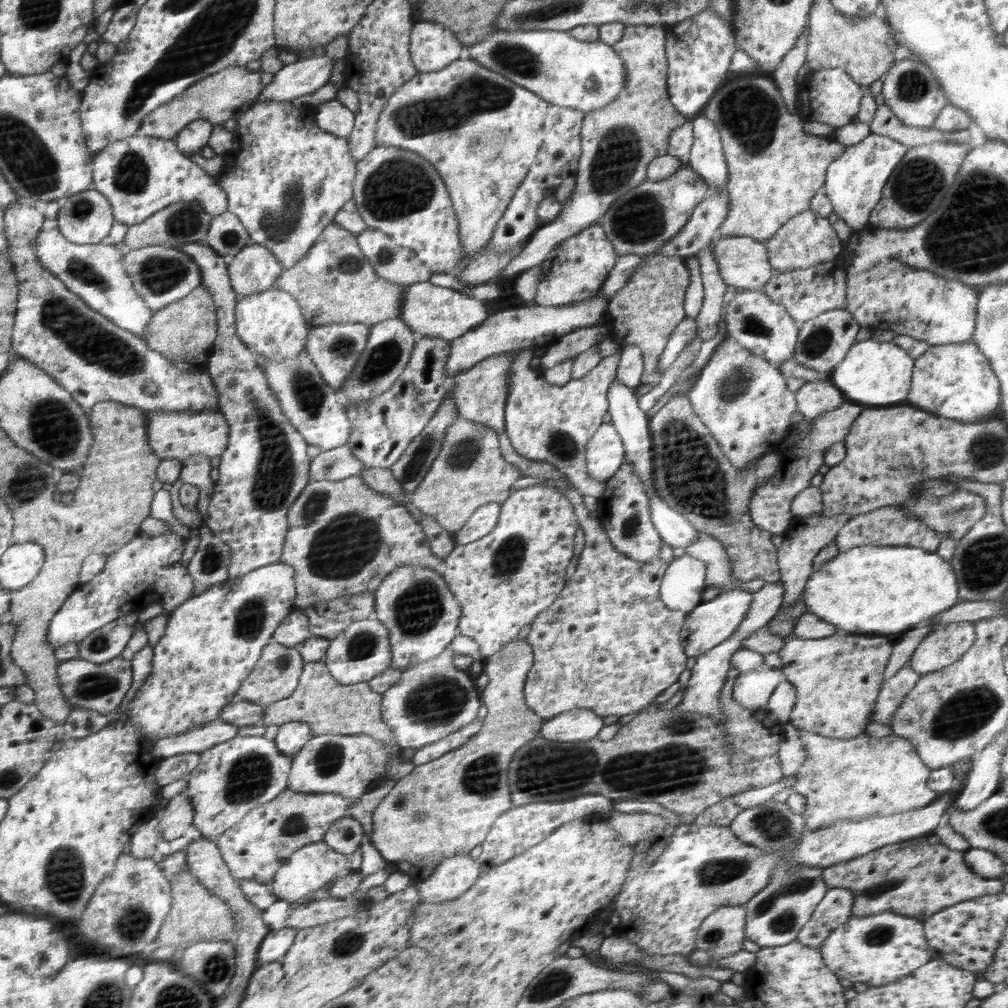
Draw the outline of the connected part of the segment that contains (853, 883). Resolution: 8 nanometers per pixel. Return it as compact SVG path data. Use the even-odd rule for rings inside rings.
M932 833L874 849L852 861L826 867L822 874L829 888L842 887L852 891L851 914L856 917L894 912L924 921L945 908L1000 894L1005 889L1001 878L977 875L964 862L963 851L950 849Z

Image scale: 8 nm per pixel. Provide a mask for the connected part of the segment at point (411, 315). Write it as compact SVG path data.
M428 280L407 286L398 318L402 318L418 337L430 335L430 337L454 340L470 332L470 329L474 330L476 326L480 326L486 318L494 316L496 312L500 312L500 306L494 304L493 301L468 297L448 287L435 286Z

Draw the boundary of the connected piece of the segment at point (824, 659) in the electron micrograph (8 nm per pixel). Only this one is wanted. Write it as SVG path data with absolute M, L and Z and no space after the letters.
M838 629L833 636L802 640L794 634L782 636L786 644L779 652L783 664L782 678L796 689L797 705L794 706L792 716L788 722L796 729L814 731L821 735L847 739L856 737L864 732L868 722L868 715L877 702L877 696L884 682L883 672L891 655L892 640L886 636L852 636L852 633Z

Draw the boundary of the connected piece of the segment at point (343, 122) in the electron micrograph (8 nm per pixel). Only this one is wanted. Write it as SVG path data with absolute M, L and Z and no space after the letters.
M331 99L317 106L317 123L324 131L338 135L338 137L349 137L356 124L356 115L344 106L340 100Z

